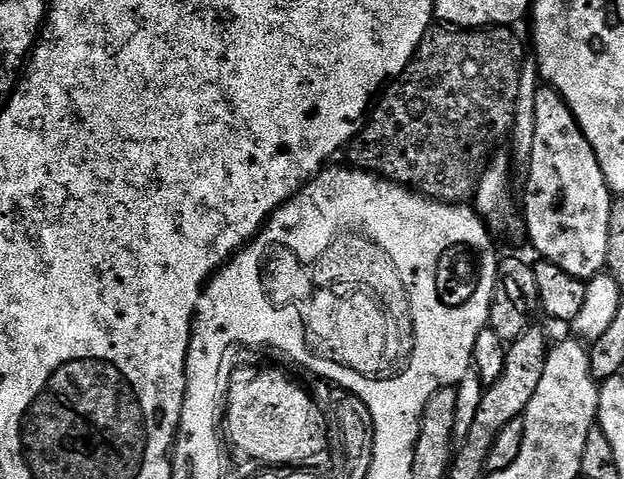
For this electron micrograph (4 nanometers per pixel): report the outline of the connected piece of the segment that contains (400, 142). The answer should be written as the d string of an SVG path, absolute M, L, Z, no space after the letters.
M441 23L431 24L424 39L420 39L408 67L389 82L377 98L366 124L349 150L349 164L413 189L431 201L445 201L448 205L469 202L478 192L478 181L488 167L495 152L493 149L514 132L522 64L528 59L527 46L526 49L522 46L521 39L514 32L510 27L467 31Z

